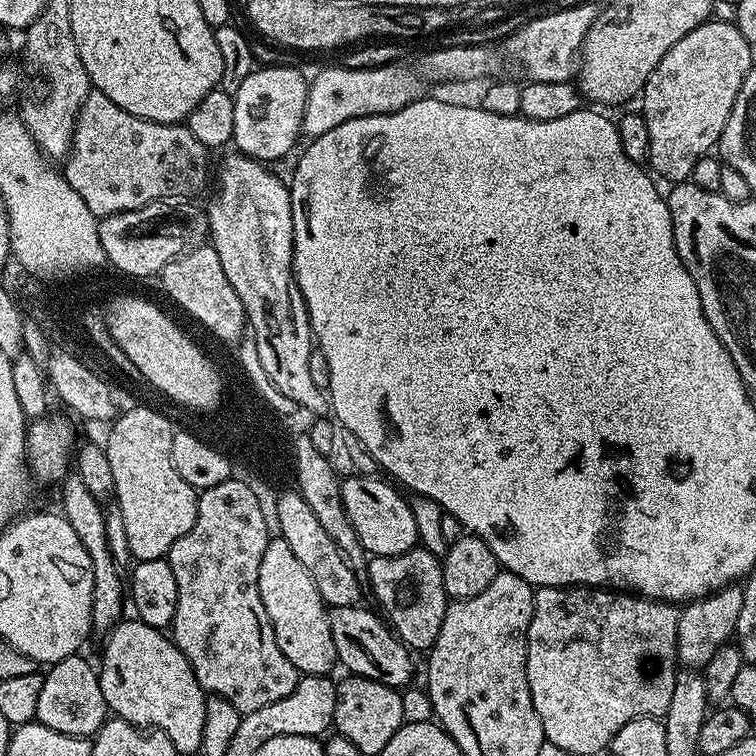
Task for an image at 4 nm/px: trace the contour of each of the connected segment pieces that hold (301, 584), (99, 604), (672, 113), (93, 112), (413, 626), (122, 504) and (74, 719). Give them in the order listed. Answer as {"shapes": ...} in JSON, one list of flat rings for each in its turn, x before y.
{"shapes":[[[272,538,268,541,266,554,262,554,262,566,258,566,258,594,262,594,262,606,266,606,266,614,270,618,270,626,278,642,278,650,282,650,282,654,286,654,286,658,290,658,292,665,303,675,329,675,333,671,331,668,337,667,338,664,334,650,334,634,330,634,329,609,318,594,310,574,306,574,306,566,298,562,294,550,290,550,284,540]],[[72,472,61,481,62,506,61,513,70,522,78,540,85,546,86,552,90,555,91,569,94,570,94,591,91,603,92,626,95,631,108,632,123,617,122,610,126,608,126,586,122,584,122,578,118,568,119,563,113,558,106,540,105,509,102,510,99,497,91,494,83,482,79,473]],[[712,18,690,30,658,62,642,93,642,115,650,133,648,164,657,177,665,176,668,182,687,181,698,158,709,155,719,145,738,90,742,90,746,74,754,66,752,52,753,45,742,38,735,24]],[[95,90,86,94,86,100,82,102,82,110,76,119,74,126,74,134,72,135,72,147,69,148,66,159,63,161,62,175,68,181,78,195,82,198,82,202,86,202,86,206,97,218,103,218,111,214,111,212,125,212,126,210,138,210,147,204,153,204,155,200,166,200,169,198,192,198,195,192,200,192,208,184,208,156,210,150,202,142,198,142,198,138,194,138,194,134,190,134,190,130,183,123,179,124,163,124,162,122,154,122,153,120,143,120,134,114,130,114,126,110,122,110,122,106,118,106,114,102,110,102,110,98,106,98,106,94]],[[423,546,397,556,372,556,368,561,368,584,380,603,379,611,400,641,412,650,430,650,438,638,438,630,442,630,442,618,450,603,444,589,441,557,427,552]],[[128,408,119,413,116,419,111,421,108,432,108,444,103,445,105,454,110,458,110,471,114,473,114,501,115,507,122,514,122,522,126,522,126,538,128,539,128,551,133,561,142,560,162,560,168,555,168,551,174,546,174,542,178,542,178,538,182,538,182,534,186,534,186,530,190,530,190,526,194,526,194,518,198,514,198,506,196,498,197,489,190,486,190,482,186,482,186,478,182,478,182,474,178,474,178,470,174,470,174,458,170,458,170,442,172,441,172,433,174,425,167,420,160,412,155,412,152,408]],[[84,654,67,656,51,665,43,673,42,690,38,693,38,710,35,723,50,726,58,734,70,734,85,738,95,737,104,721,109,719,108,703,102,694,99,671]]]}

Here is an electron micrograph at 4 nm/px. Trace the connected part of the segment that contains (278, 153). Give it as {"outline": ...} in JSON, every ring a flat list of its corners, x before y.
{"outline":[[260,66,252,71,238,86,238,90,232,97,234,102,234,134,232,144,237,153,249,156,255,160,273,162,280,160,296,144,296,139,301,139,302,114,306,110,306,94,309,81,296,66]]}

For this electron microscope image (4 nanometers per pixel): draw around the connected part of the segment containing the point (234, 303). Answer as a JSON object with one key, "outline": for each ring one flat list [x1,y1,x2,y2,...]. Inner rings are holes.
{"outline":[[211,246,192,248,177,260,169,262,162,273,164,292,184,312,189,312,204,328,209,328,220,340,239,341,246,332,244,307,218,262]]}

